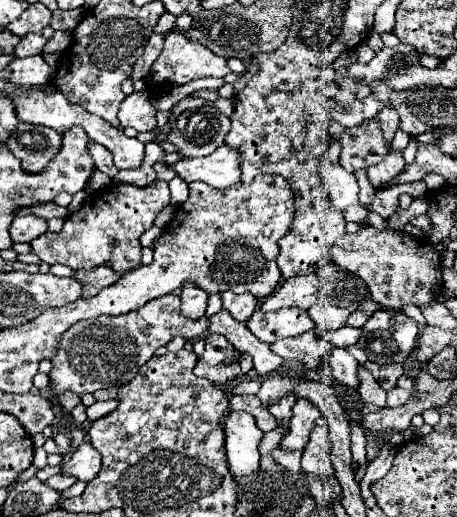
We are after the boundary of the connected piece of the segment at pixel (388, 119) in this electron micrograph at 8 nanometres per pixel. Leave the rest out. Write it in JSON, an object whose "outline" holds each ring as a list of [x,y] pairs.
{"outline":[[[383,108],[383,110],[375,116],[375,120],[379,120],[379,124],[381,124],[383,138],[385,138],[387,142],[391,142],[391,140],[393,140],[395,130],[399,128],[399,118],[397,118],[397,112],[395,112],[393,108]]]}

